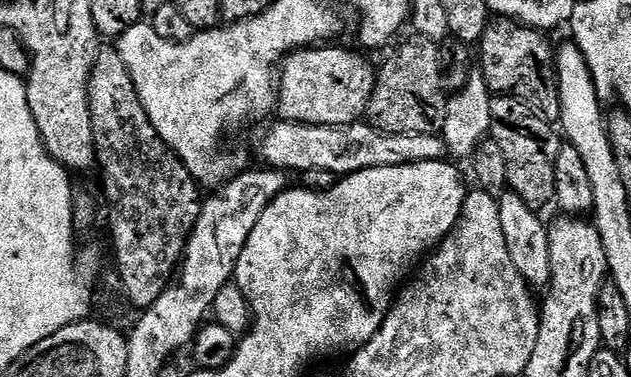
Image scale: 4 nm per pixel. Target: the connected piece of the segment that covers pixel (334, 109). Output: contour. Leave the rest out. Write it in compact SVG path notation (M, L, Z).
M313 45L284 56L278 68L278 111L287 122L346 125L368 110L377 72L360 55L336 45Z

